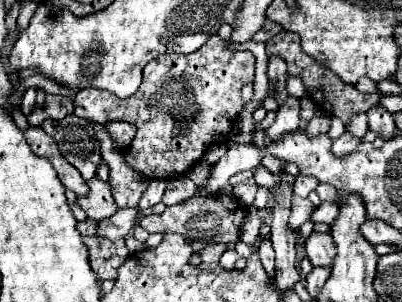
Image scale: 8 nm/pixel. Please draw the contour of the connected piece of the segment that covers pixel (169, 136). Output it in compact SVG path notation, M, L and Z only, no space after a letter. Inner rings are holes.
M215 34L215 36L209 38L207 44L203 44L203 46L201 46L197 52L193 52L193 54L165 54L165 56L159 56L157 60L149 62L149 64L145 66L145 70L143 70L143 80L141 86L139 86L139 90L129 98L120 99L109 91L95 88L83 88L79 90L73 97L74 114L88 121L99 123L103 127L105 127L108 121L125 121L135 124L135 126L137 126L137 136L133 138L131 146L123 152L125 162L127 162L133 170L137 170L139 174L143 174L143 176L147 176L147 178L175 178L175 176L187 172L187 170L191 168L191 164L195 164L197 160L201 160L201 156L207 152L209 146L213 146L213 144L225 140L225 136L227 136L227 134L231 132L231 128L233 128L231 120L235 120L235 118L239 116L241 108L243 108L241 86L247 84L247 82L253 82L253 74L255 74L255 56L253 56L251 52L229 52L229 50L225 48L225 42Z

